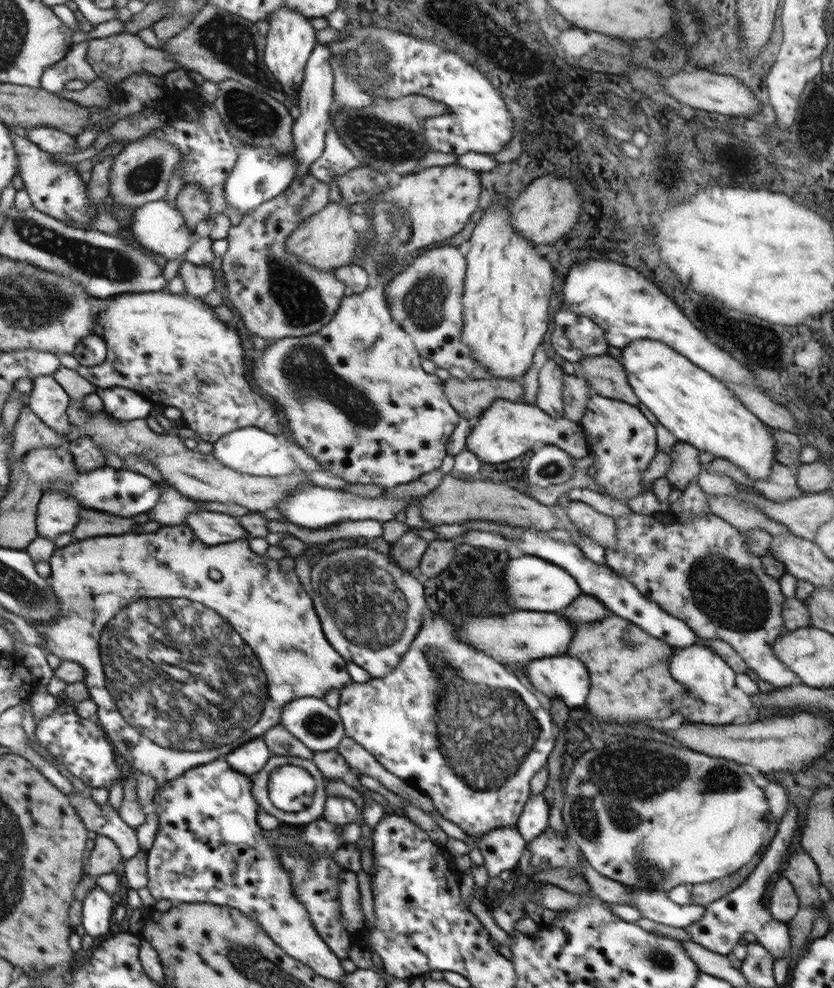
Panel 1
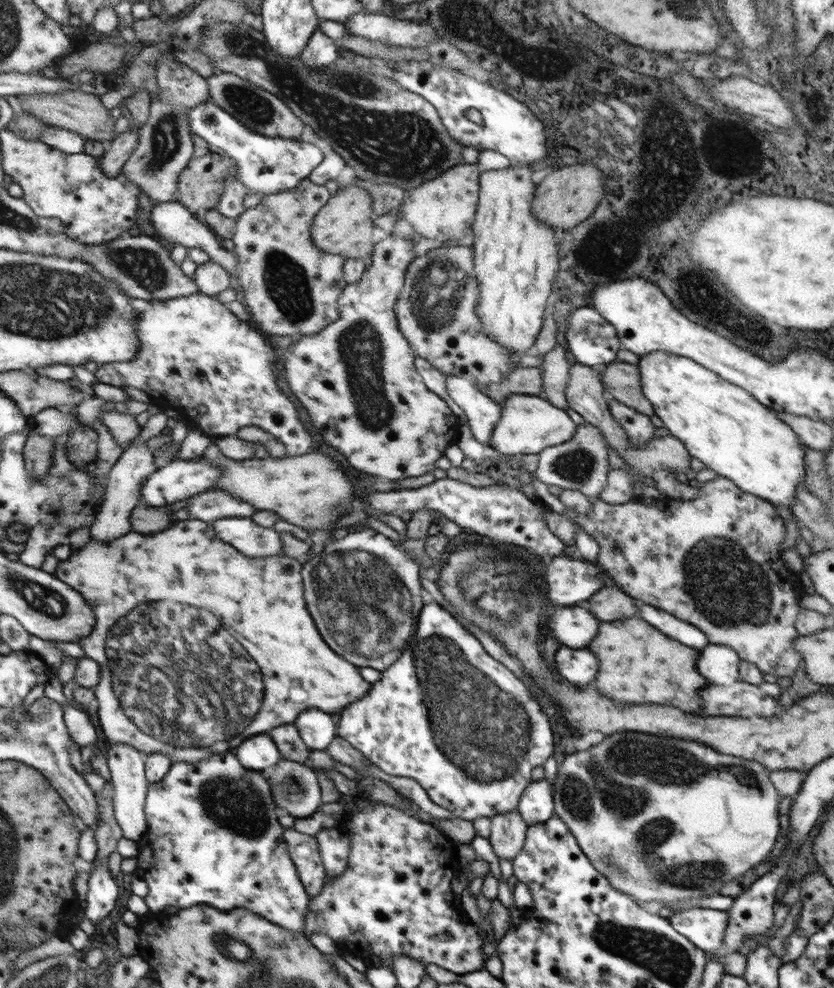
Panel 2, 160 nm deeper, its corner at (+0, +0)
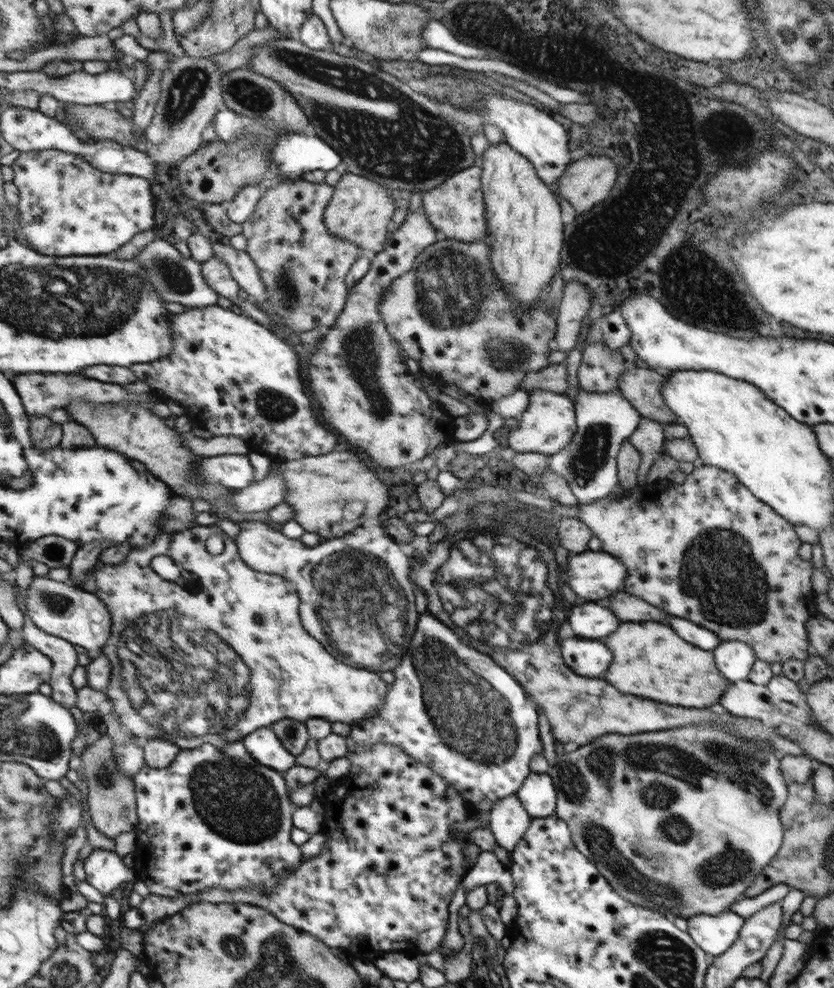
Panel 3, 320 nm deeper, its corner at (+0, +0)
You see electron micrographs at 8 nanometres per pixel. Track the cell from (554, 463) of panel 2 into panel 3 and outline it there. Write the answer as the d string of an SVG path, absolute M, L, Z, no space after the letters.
M579 389L574 400L574 415L577 417L577 432L571 436L571 444L561 453L547 456L547 464L555 474L559 474L569 486L571 493L577 499L578 504L589 504L608 497L615 489L618 481L616 455L621 443L639 425L639 414L631 408L631 403L625 400L617 391L606 393L585 392Z

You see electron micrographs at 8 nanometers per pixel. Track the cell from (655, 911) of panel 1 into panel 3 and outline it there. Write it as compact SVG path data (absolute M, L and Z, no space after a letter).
M723 912L715 916L696 915L687 918L686 921L686 932L691 935L694 943L698 944L699 948L702 948L703 952L707 952L712 958L722 955L723 952L733 946L738 938L739 932L741 932L742 925L745 923L745 920L741 916L737 916L731 912Z

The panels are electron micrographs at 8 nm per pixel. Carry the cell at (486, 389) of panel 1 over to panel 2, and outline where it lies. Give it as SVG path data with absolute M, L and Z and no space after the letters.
M515 367L508 378L497 384L488 384L485 393L498 403L512 394L538 395L542 389L542 370L540 367Z

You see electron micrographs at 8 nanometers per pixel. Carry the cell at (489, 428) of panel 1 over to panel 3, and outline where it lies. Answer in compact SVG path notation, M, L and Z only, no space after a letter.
M537 389L531 391L528 405L521 415L515 418L515 427L509 427L507 447L515 453L536 452L546 456L555 455L571 444L571 436L574 436L575 432L577 432L577 417L574 415L574 404L562 393Z

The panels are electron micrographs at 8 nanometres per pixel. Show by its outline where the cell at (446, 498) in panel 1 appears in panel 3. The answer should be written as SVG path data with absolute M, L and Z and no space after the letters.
M563 517L555 524L559 544L568 550L567 552L577 554L587 551L589 539L593 536L591 529L583 524L583 521L573 517Z

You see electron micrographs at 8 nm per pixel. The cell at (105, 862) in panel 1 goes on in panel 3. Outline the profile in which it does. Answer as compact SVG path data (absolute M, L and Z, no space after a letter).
M105 733L81 756L81 763L88 778L88 804L93 826L108 838L116 839L124 832L131 832L138 826L138 800L136 783L129 775L124 775L114 758L115 744L111 735Z

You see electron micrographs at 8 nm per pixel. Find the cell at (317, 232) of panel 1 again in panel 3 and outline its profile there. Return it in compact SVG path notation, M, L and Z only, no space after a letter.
M345 173L334 192L334 198L326 208L326 225L332 235L357 243L359 248L383 252L390 238L389 222L393 216L391 189L384 184L359 176Z

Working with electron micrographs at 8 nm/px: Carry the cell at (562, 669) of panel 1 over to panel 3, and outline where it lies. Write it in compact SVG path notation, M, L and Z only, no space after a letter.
M569 637L563 639L563 656L579 676L591 676L591 678L603 678L609 662L611 652L603 642L595 642L593 639L583 637Z

